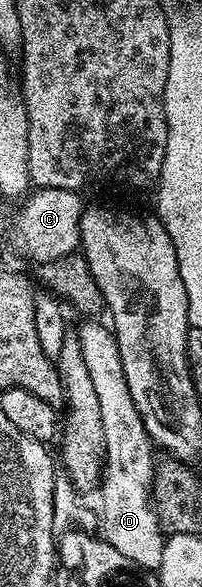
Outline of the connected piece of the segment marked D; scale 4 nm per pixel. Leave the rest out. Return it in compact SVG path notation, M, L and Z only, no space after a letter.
M87 319L77 330L81 355L85 355L89 376L93 378L93 388L97 391L101 406L101 427L105 427L107 456L101 481L103 506L97 509L98 524L104 541L117 547L121 555L133 559L133 563L143 569L155 571L161 563L165 540L165 530L159 523L151 500L151 484L155 481L157 468L156 450L133 403L133 395L129 395L129 383L125 383L121 351L115 342L114 332L104 325L99 319Z

